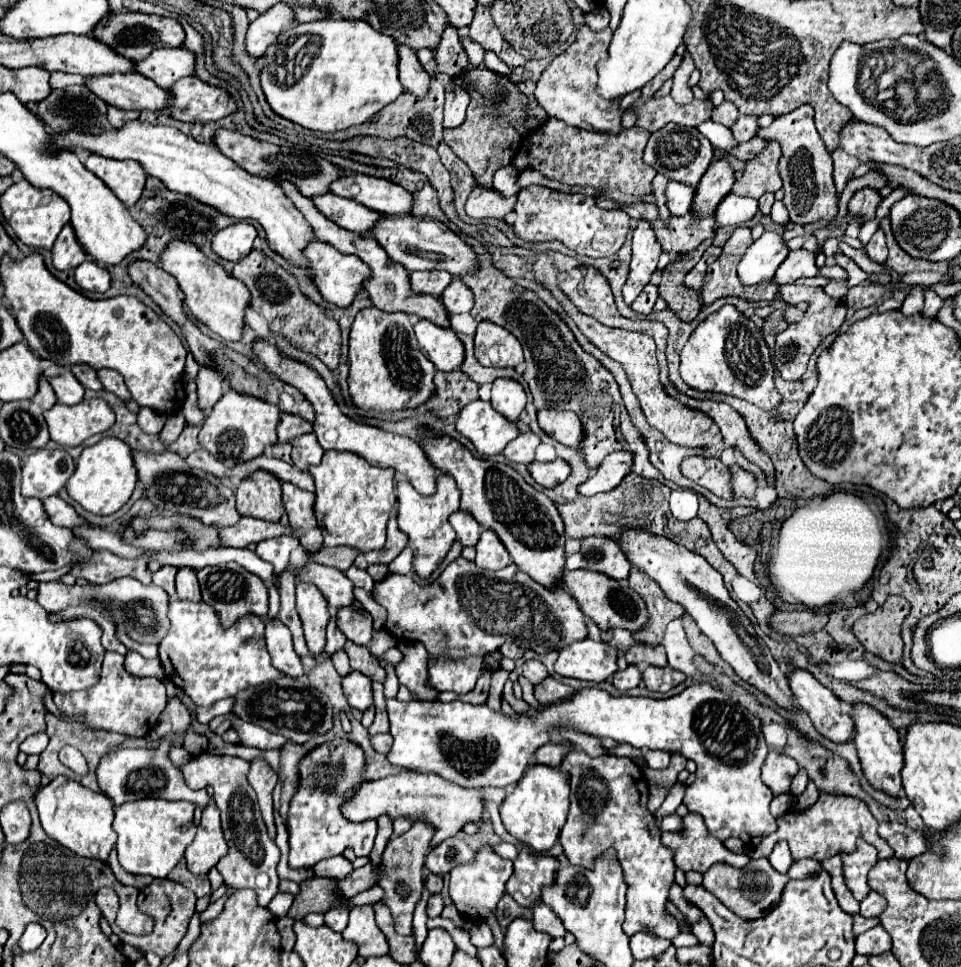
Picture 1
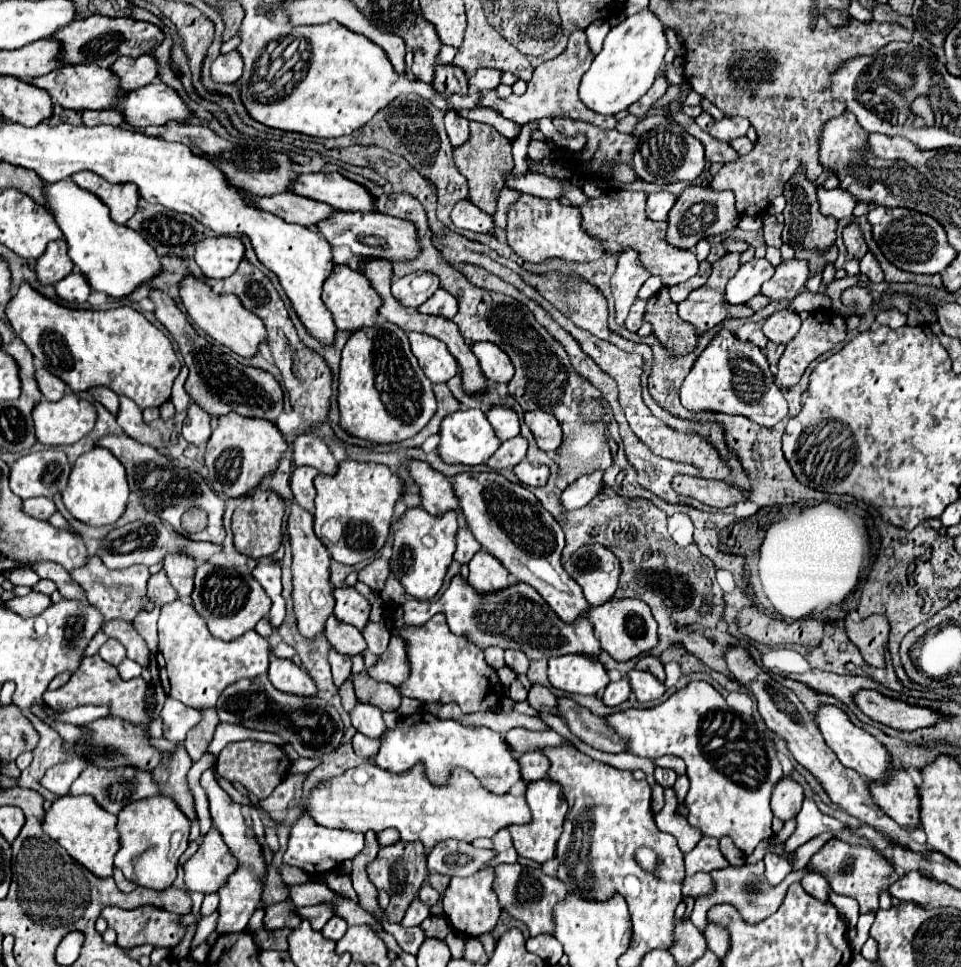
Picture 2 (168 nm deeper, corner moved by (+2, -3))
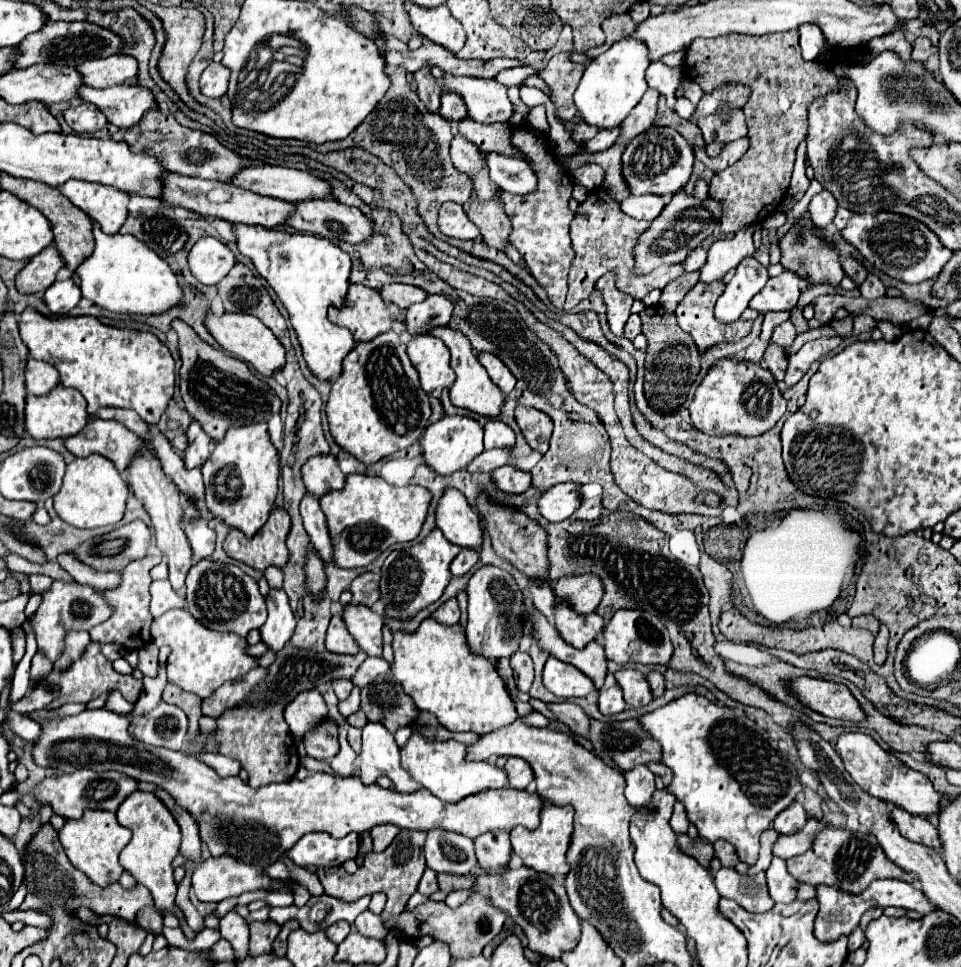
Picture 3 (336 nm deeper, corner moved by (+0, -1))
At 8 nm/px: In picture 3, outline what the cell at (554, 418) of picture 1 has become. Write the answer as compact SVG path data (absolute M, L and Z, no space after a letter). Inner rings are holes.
M518 405L516 421L518 421L528 445L538 453L546 453L550 437L552 437L552 419L546 413L540 413L538 409Z

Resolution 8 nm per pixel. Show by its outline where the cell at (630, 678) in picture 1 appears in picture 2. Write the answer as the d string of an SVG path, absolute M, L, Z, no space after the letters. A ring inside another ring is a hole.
M620 679L606 687L602 701L608 707L618 707L620 703L624 703L628 699L628 695L630 695L630 683L626 683L626 679Z

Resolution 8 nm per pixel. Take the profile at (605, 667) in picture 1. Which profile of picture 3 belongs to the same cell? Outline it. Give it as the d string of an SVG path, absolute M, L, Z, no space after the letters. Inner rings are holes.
M548 657L544 665L544 685L558 697L586 697L590 693L598 693L592 685L590 677L584 677L580 669L568 665L556 657Z

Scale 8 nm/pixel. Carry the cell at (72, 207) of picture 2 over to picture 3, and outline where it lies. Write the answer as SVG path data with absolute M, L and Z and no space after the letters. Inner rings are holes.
M92 221L94 233L94 251L80 263L76 275L80 277L82 297L94 301L96 305L112 311L112 313L160 313L168 307L180 303L182 291L176 275L148 245L136 241L132 235L108 235Z

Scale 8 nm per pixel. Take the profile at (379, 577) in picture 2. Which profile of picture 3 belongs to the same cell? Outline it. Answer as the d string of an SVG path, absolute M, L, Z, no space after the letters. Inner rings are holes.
M366 571L362 575L358 575L352 585L350 585L350 591L352 591L352 603L358 605L368 605L372 607L378 599L380 599L380 575L378 573L372 573L372 571Z

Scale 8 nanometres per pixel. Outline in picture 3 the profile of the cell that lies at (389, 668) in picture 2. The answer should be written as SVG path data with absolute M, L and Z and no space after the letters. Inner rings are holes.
M368 657L356 671L356 675L352 677L352 683L358 687L364 687L368 683L372 683L378 675L386 675L390 669L390 663L384 661L382 657Z

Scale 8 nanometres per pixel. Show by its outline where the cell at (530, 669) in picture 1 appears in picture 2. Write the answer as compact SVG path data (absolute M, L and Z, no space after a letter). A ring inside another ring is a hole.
M532 685L530 693L528 693L528 703L536 711L546 711L546 713L558 715L558 699L550 693L550 689L546 689L542 685Z

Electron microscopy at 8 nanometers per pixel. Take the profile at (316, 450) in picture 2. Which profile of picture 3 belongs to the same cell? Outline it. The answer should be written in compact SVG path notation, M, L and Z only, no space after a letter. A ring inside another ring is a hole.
M324 453L324 457L310 457L302 465L302 479L306 489L316 497L344 487L344 473L340 471L336 457L330 453Z

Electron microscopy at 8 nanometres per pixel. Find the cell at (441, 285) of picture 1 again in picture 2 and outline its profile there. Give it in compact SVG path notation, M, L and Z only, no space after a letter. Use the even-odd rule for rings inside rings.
M424 271L410 273L402 279L392 281L392 295L404 307L420 307L438 289L438 277L426 275Z

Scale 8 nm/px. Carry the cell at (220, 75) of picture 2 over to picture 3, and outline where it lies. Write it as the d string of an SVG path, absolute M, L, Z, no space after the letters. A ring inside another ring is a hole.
M212 61L200 77L200 89L208 97L222 97L228 89L228 69L224 69L222 63Z

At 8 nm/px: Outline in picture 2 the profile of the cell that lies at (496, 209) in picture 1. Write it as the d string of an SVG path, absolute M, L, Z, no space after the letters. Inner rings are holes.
M468 199L454 205L450 219L458 229L468 229L476 233L488 233L494 227L494 219L490 219L490 215L482 215L482 211L478 211L478 207L474 207Z

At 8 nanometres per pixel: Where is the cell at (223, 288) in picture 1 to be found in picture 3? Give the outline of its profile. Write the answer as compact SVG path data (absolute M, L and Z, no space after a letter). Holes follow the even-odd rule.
M208 311L204 323L206 323L206 329L210 331L210 335L220 343L220 347L224 351L228 351L228 355L248 363L258 373L272 375L276 369L284 367L284 363L286 363L284 347L280 345L280 341L274 337L274 333L260 319L256 319L252 315L246 315L246 313L222 313L222 315L216 315L216 313Z

